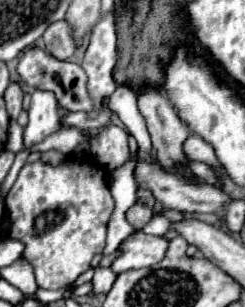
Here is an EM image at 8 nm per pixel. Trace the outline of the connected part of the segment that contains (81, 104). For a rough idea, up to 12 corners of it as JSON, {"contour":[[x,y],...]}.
{"contour":[[32,46],[16,72],[28,90],[54,92],[66,112],[90,112],[86,72]]}

